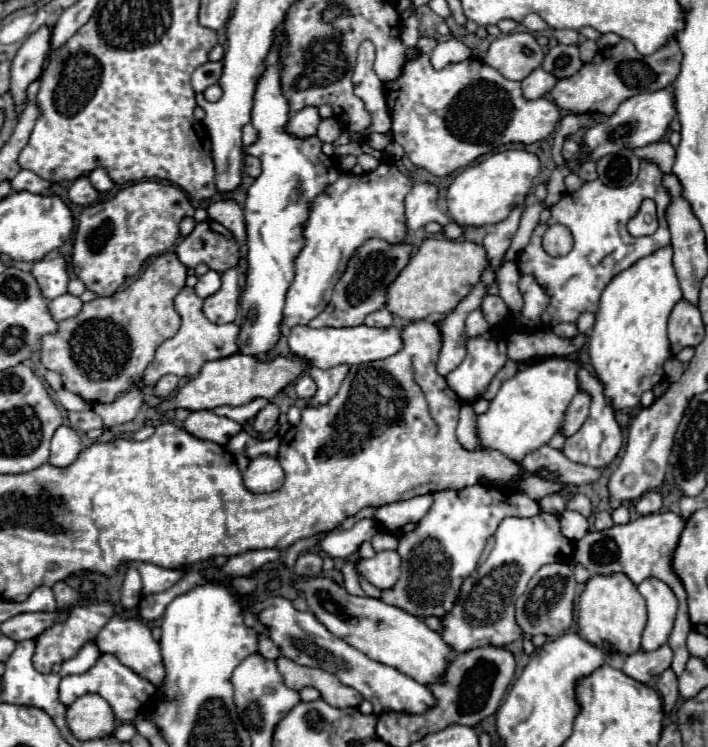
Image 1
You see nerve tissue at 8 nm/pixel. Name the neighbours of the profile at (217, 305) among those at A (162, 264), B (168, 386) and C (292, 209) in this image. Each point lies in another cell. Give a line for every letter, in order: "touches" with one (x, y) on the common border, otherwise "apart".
A: apart
B: apart
C: touches (238, 303)

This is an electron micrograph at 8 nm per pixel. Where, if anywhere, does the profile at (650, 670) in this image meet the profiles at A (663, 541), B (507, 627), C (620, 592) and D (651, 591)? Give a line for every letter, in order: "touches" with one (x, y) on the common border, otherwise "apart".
A: touches (673, 653)
B: apart
C: touches (632, 654)
D: touches (652, 650)

